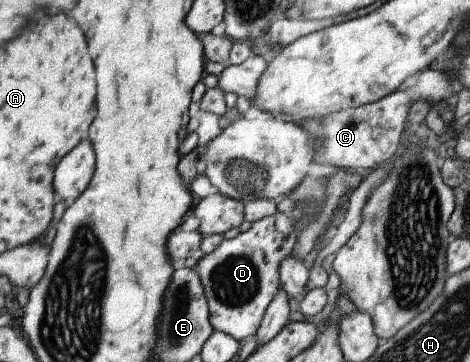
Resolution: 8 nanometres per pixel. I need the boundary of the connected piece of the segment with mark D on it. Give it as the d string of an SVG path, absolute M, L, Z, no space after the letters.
M278 213L274 216L253 223L253 227L245 233L238 234L234 239L226 239L220 243L216 251L205 255L196 265L199 277L205 288L211 310L213 328L232 335L236 340L257 334L261 327L270 303L281 290L281 263L291 254L295 244L294 215Z

